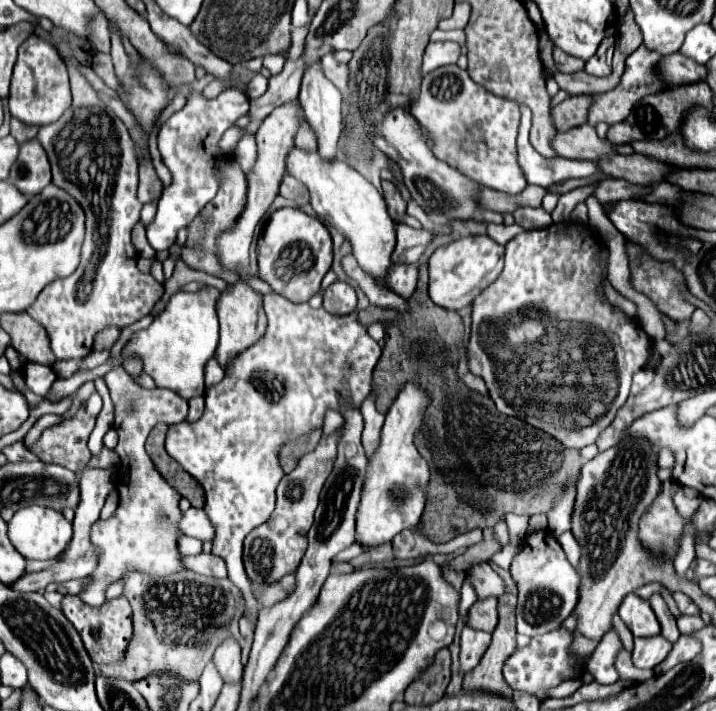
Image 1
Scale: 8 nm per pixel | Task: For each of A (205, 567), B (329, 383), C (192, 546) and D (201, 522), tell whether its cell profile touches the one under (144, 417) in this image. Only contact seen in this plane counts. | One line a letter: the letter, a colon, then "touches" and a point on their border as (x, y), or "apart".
A: touches (183, 563)
B: touches (177, 422)
C: touches (178, 547)
D: touches (178, 525)

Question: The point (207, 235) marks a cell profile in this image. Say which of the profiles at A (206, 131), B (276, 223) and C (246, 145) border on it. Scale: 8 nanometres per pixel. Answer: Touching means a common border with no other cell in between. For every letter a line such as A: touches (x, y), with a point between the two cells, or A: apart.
A: touches (216, 192)
B: apart
C: touches (239, 165)

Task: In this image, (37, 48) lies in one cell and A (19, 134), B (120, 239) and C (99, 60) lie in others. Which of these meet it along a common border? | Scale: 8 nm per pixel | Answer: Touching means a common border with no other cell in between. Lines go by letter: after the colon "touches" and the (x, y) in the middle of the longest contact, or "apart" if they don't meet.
A: touches (25, 122)
B: touches (70, 95)
C: apart

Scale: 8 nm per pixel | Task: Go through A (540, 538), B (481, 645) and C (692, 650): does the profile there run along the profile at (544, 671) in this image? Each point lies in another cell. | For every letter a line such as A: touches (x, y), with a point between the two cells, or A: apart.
A: touches (546, 632)
B: apart
C: apart

